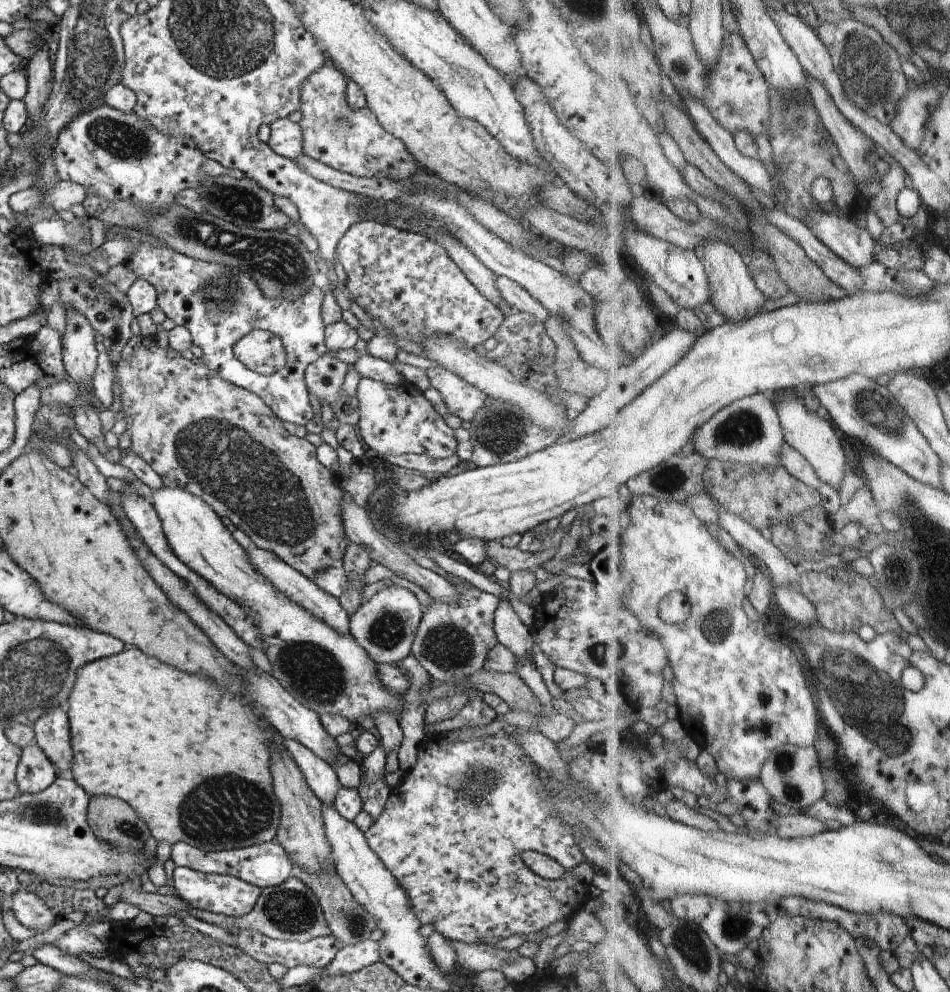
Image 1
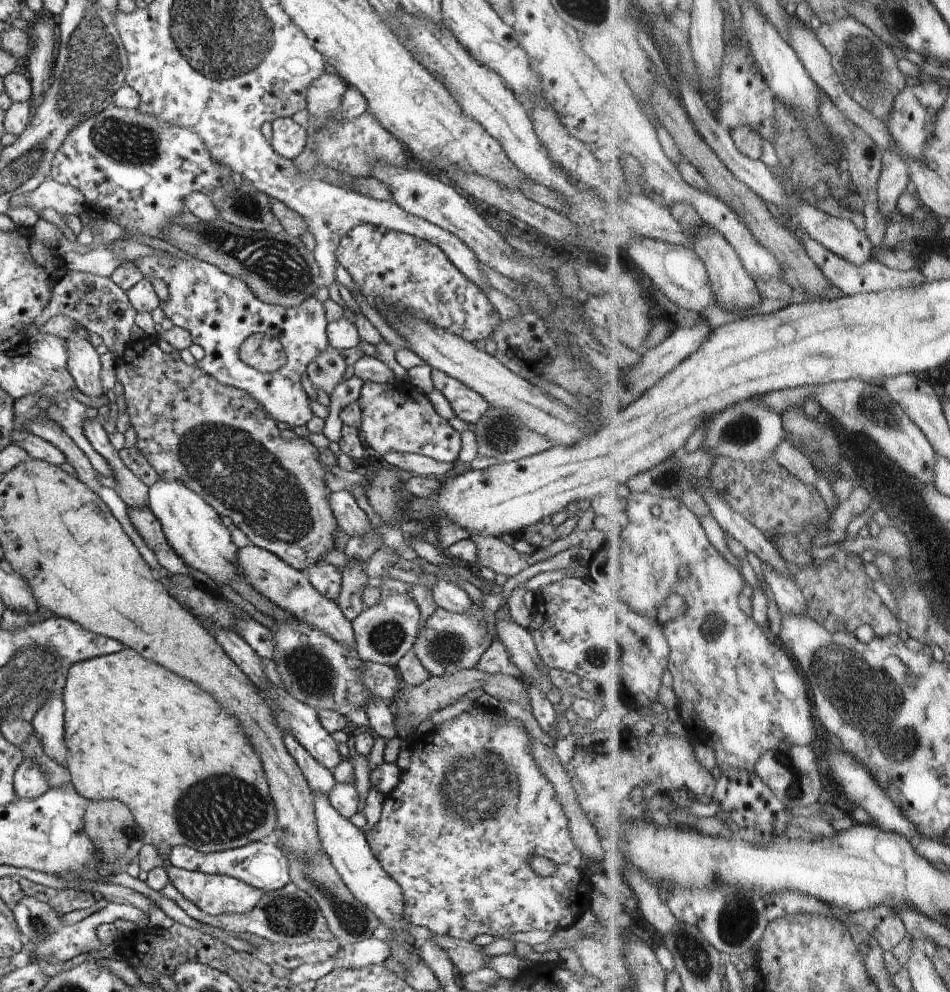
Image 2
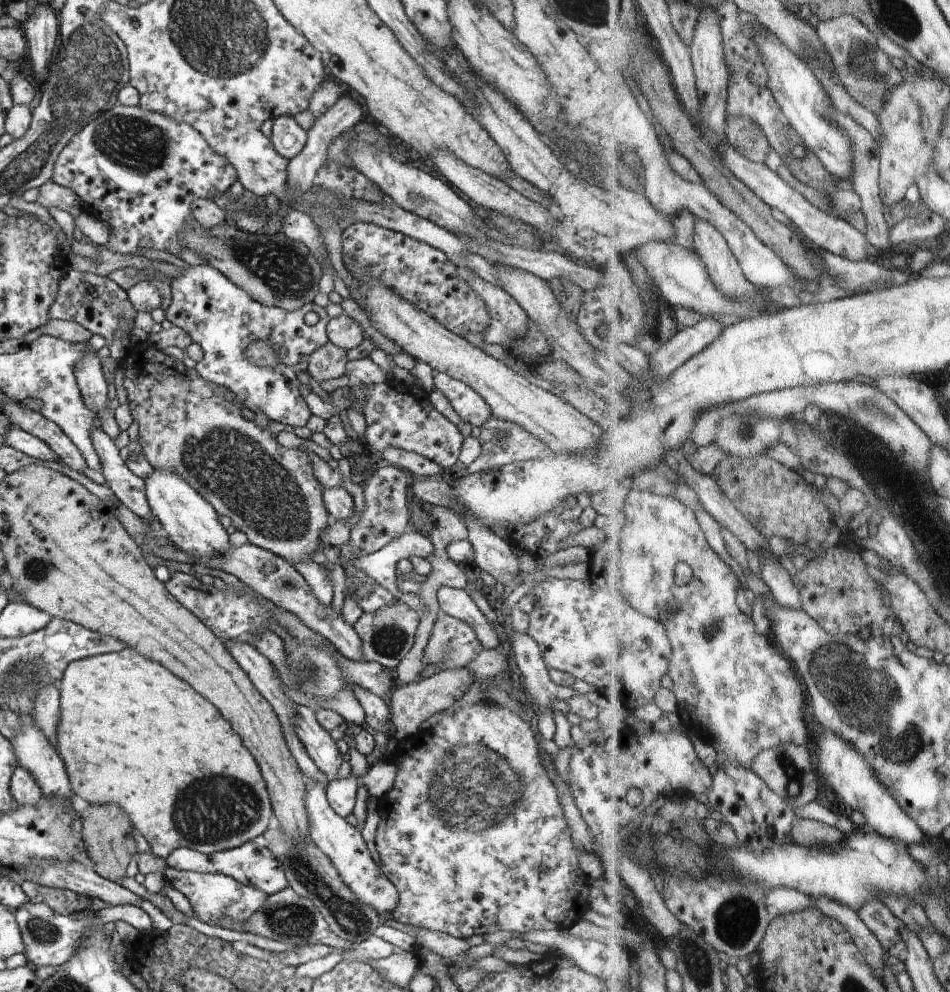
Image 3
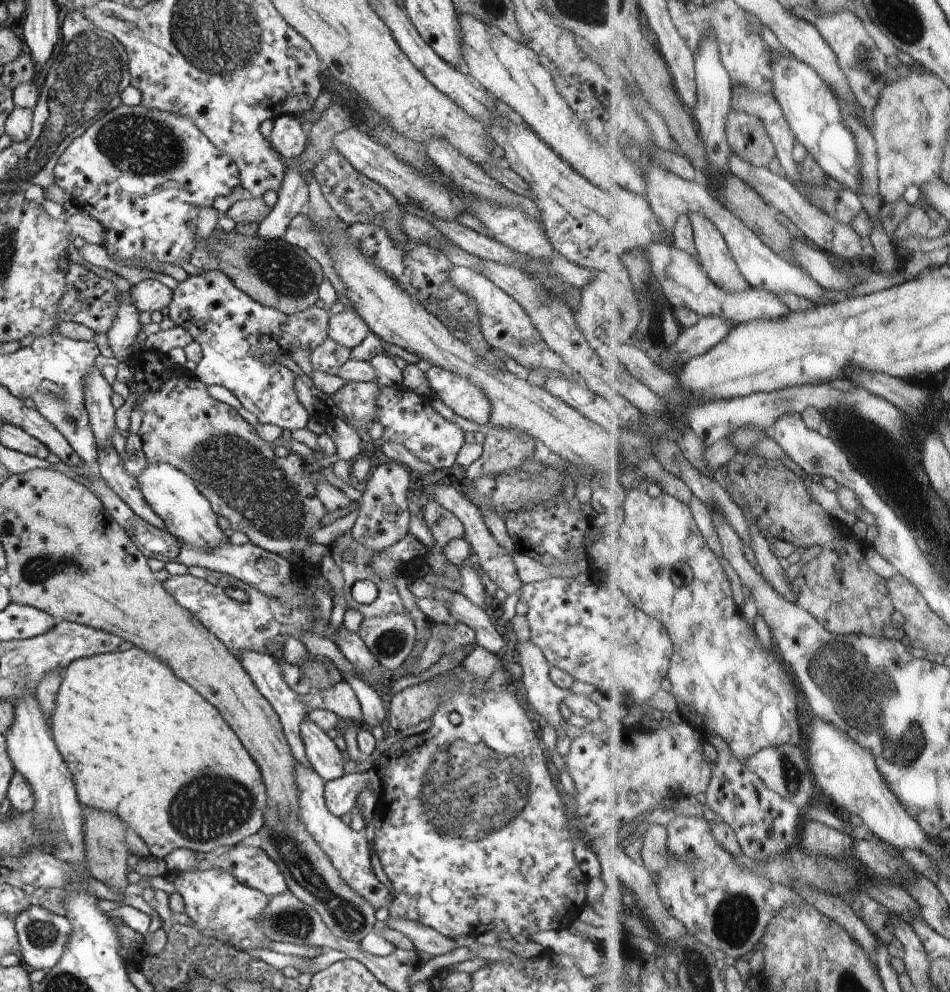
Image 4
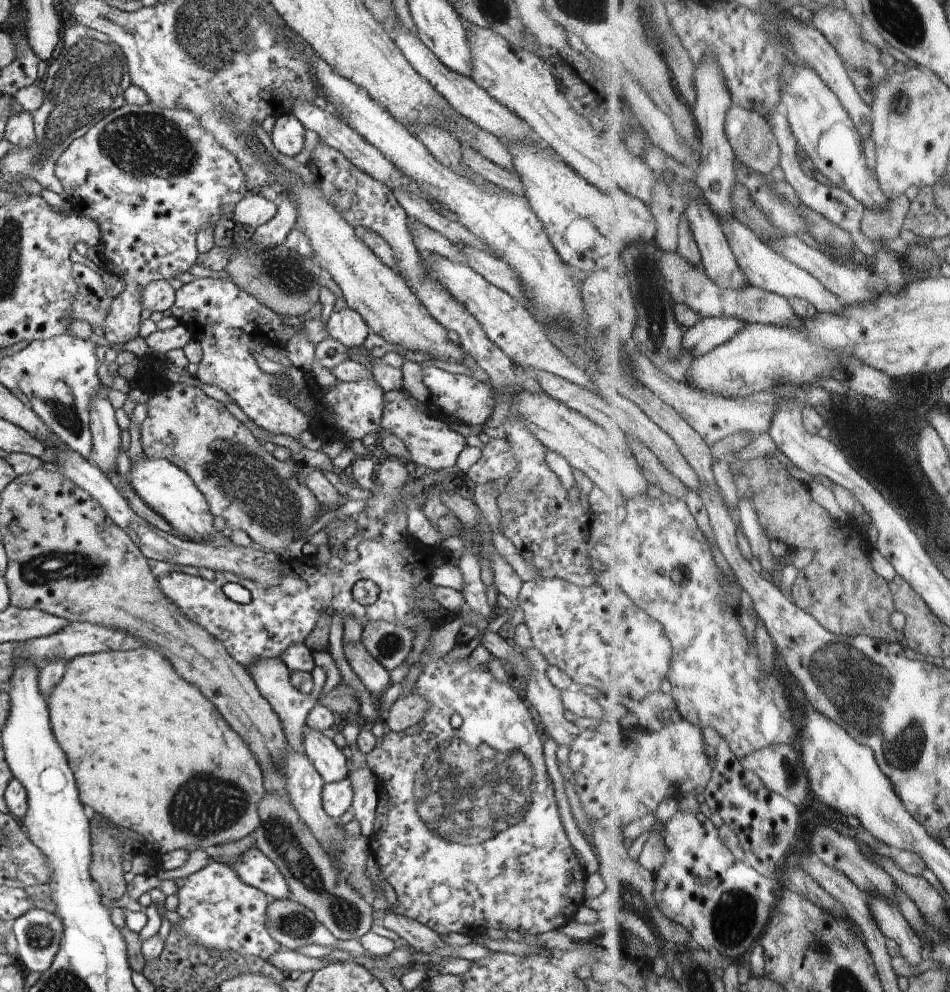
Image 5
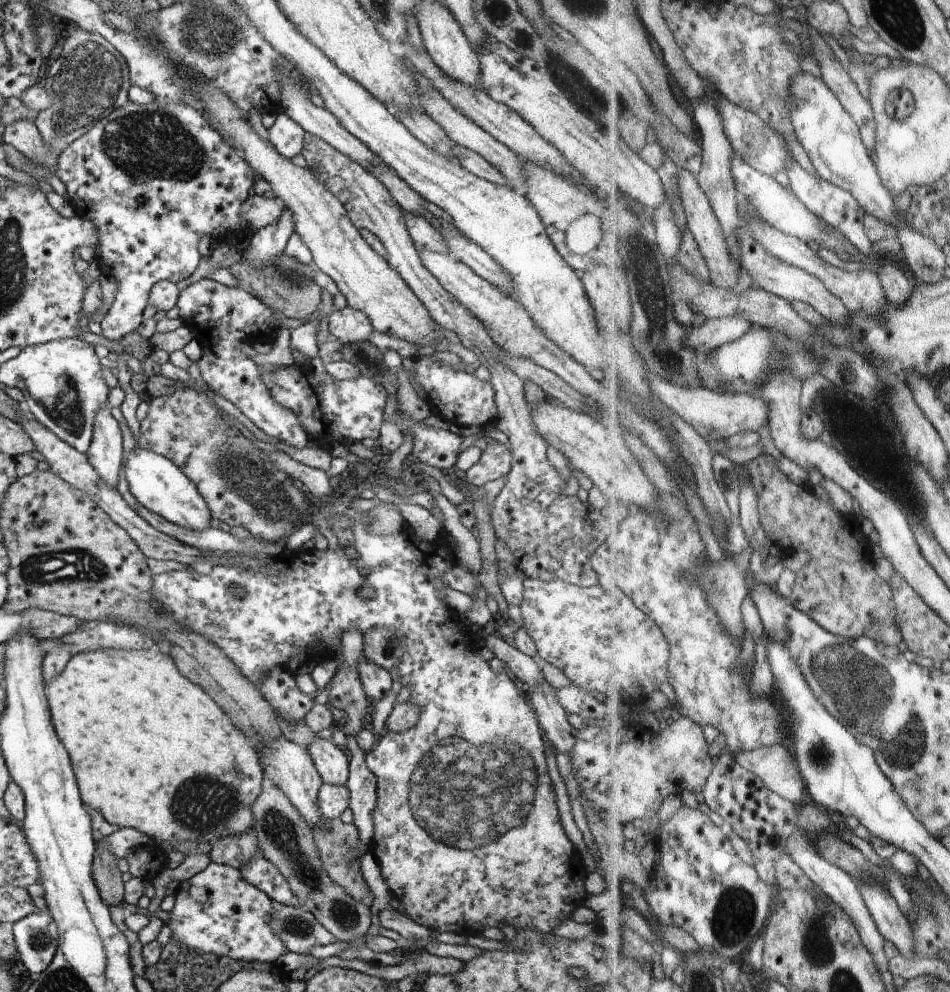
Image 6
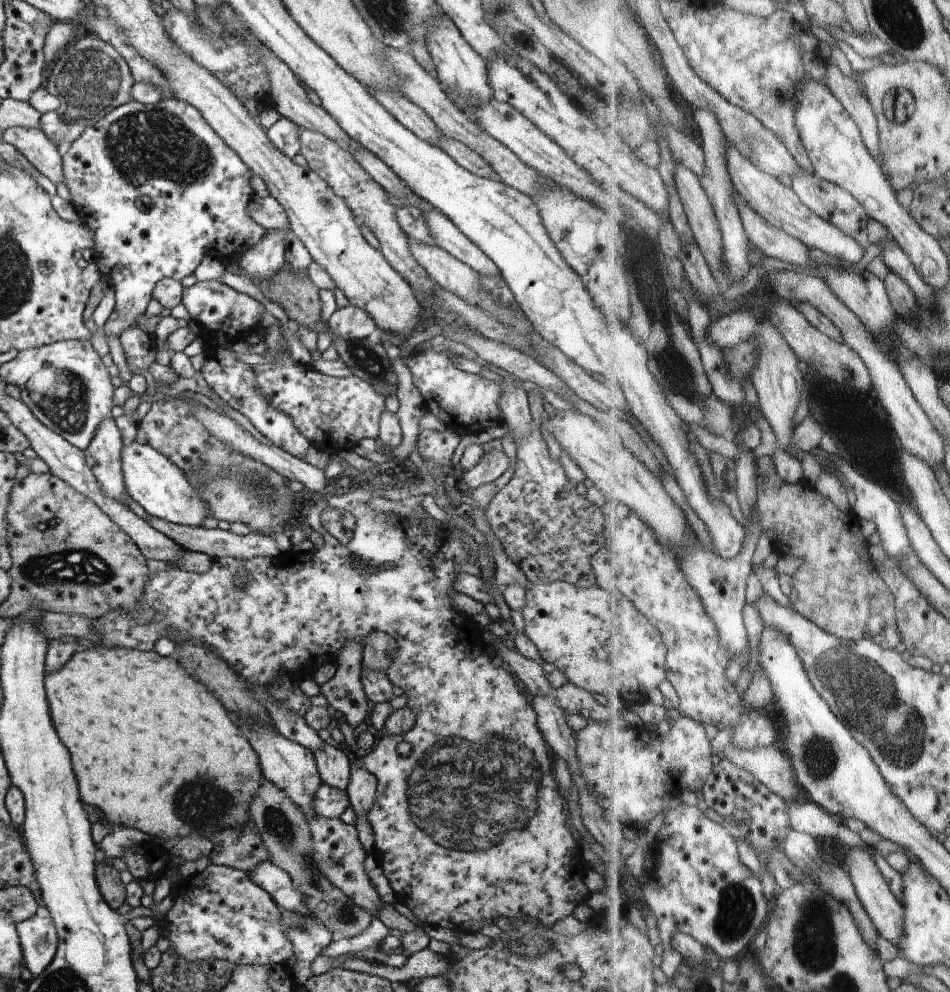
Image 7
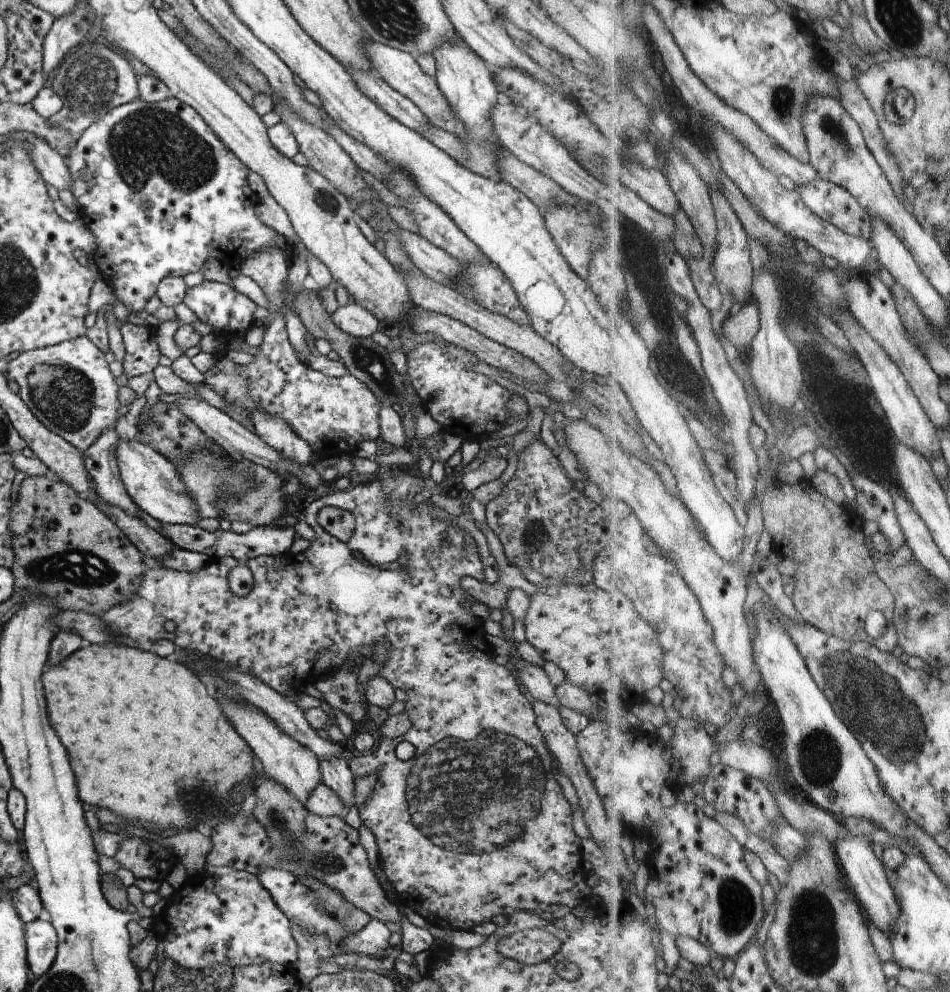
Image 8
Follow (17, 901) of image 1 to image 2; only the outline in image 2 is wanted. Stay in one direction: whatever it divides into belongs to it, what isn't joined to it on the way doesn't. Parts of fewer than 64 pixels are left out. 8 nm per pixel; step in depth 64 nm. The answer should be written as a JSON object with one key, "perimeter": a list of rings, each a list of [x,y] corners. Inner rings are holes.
{"perimeter":[[[24,894],[13,907],[10,907],[13,915],[15,916],[17,927],[22,931],[25,941],[34,942],[36,949],[33,951],[32,958],[38,960],[44,958],[42,963],[48,960],[60,960],[65,962],[72,960],[74,956],[80,954],[86,954],[91,951],[102,949],[101,942],[96,937],[96,928],[104,922],[116,922],[116,920],[130,920],[138,927],[148,925],[148,918],[145,912],[142,912],[139,908],[132,906],[131,904],[122,903],[108,903],[107,906],[91,914],[87,918],[76,922],[75,924],[66,924],[63,915],[59,915],[54,912],[48,904],[44,901],[40,901],[32,896]]]}

